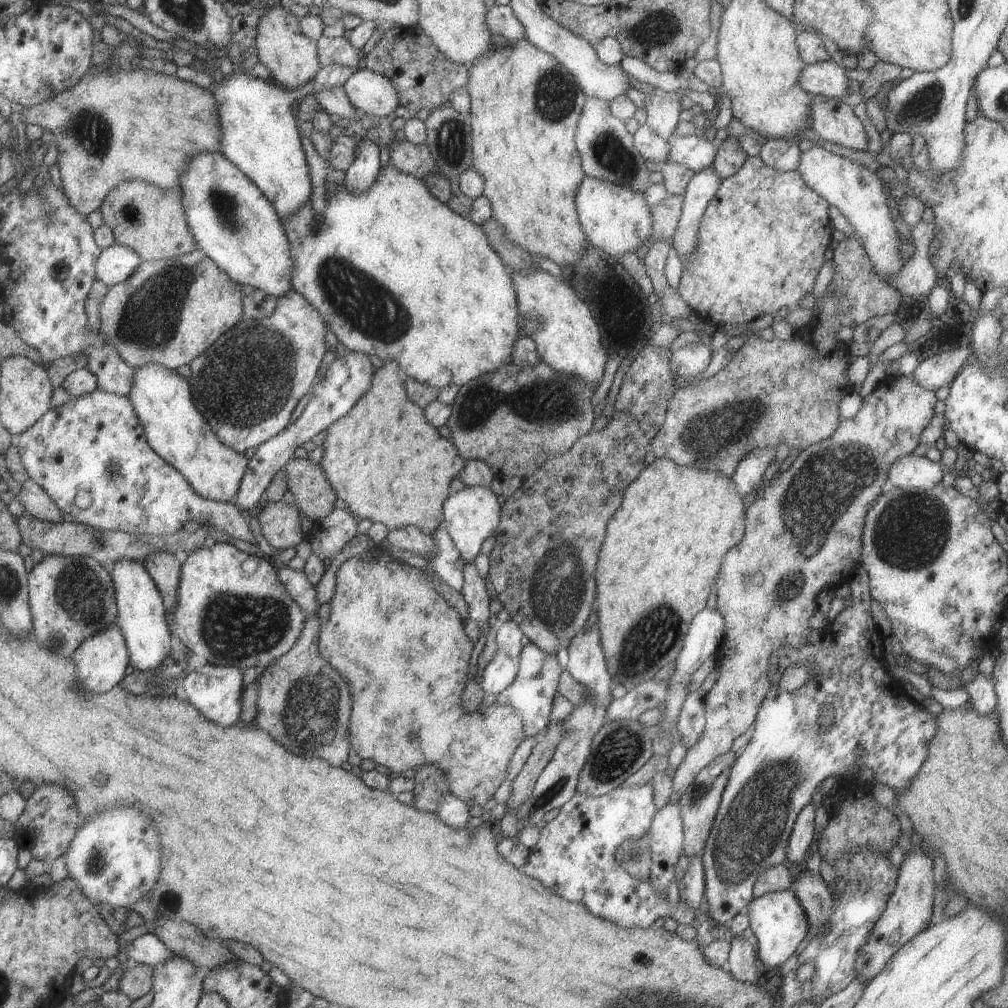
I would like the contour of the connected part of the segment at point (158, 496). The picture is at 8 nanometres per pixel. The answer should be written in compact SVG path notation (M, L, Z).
M95 388L78 398L70 397L65 404L51 408L35 424L15 436L14 444L27 477L47 492L64 518L74 523L89 524L98 530L125 532L140 539L155 536L171 540L185 523L192 521L203 529L211 530L215 536L225 534L228 538L256 545L248 518L235 505L201 498L175 468L151 450L139 416L135 414L127 396Z

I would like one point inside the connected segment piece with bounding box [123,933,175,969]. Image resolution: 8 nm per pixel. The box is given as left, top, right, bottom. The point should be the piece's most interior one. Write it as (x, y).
(147, 949)

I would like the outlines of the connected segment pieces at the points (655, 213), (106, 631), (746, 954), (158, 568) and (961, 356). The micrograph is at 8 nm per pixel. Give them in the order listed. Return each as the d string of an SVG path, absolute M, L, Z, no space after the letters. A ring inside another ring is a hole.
M674 194L668 195L651 207L651 234L643 244L639 244L639 248L634 253L639 260L645 258L645 254L653 242L657 242L657 240L670 241L679 221L682 204L683 195Z
M109 624L107 628L103 628L103 632L97 632L89 636L89 639L83 640L70 659L75 666L75 680L79 682L79 686L95 694L107 692L109 688L119 684L125 677L125 668L129 664L125 641L116 624Z
M735 935L735 938L728 937L730 941L730 950L727 963L729 974L739 980L739 982L749 982L757 984L757 970L755 959L758 958L756 950L741 935Z
M155 552L142 563L151 576L166 612L173 612L177 606L177 586L179 586L180 564L169 552Z
M961 346L929 356L918 364L911 372L913 382L917 382L921 388L936 391L938 388L948 386L956 374L970 361L973 346Z

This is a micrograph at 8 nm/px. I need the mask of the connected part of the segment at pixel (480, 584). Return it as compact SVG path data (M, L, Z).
M464 564L463 581L460 592L467 604L468 618L473 620L485 635L489 630L490 599L485 591L484 580L479 576L474 564Z

